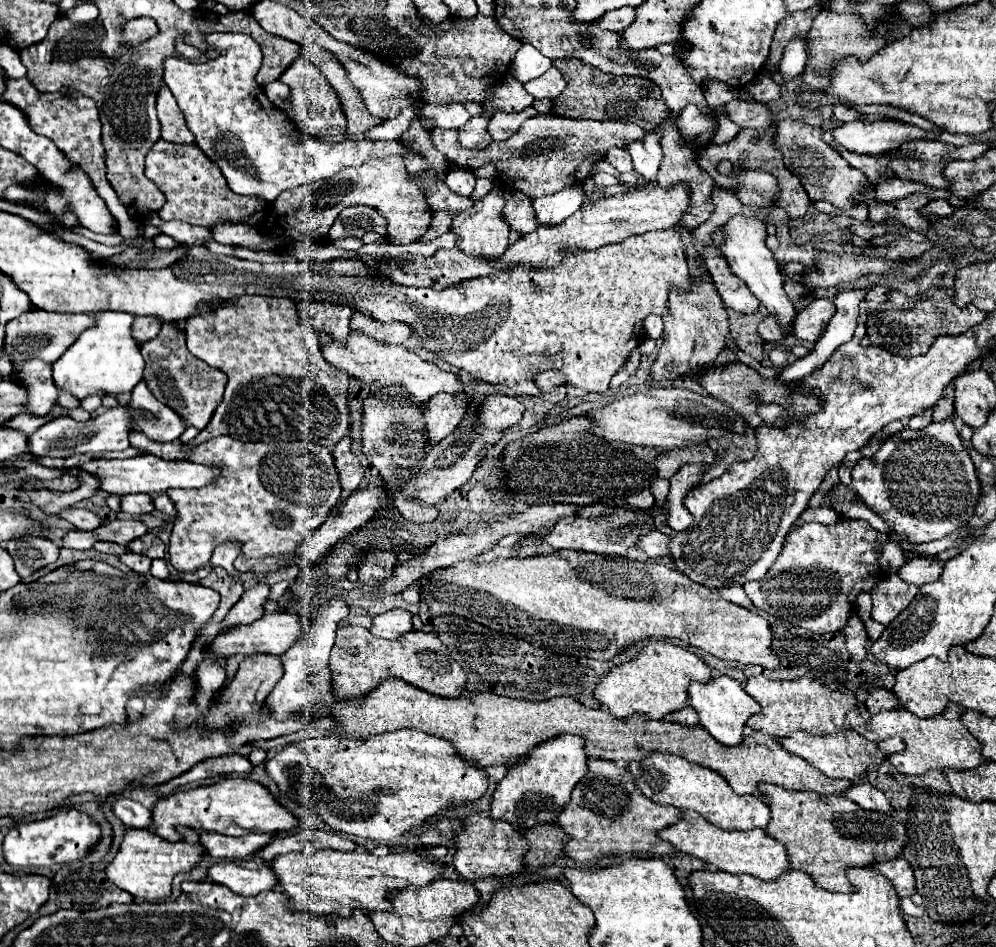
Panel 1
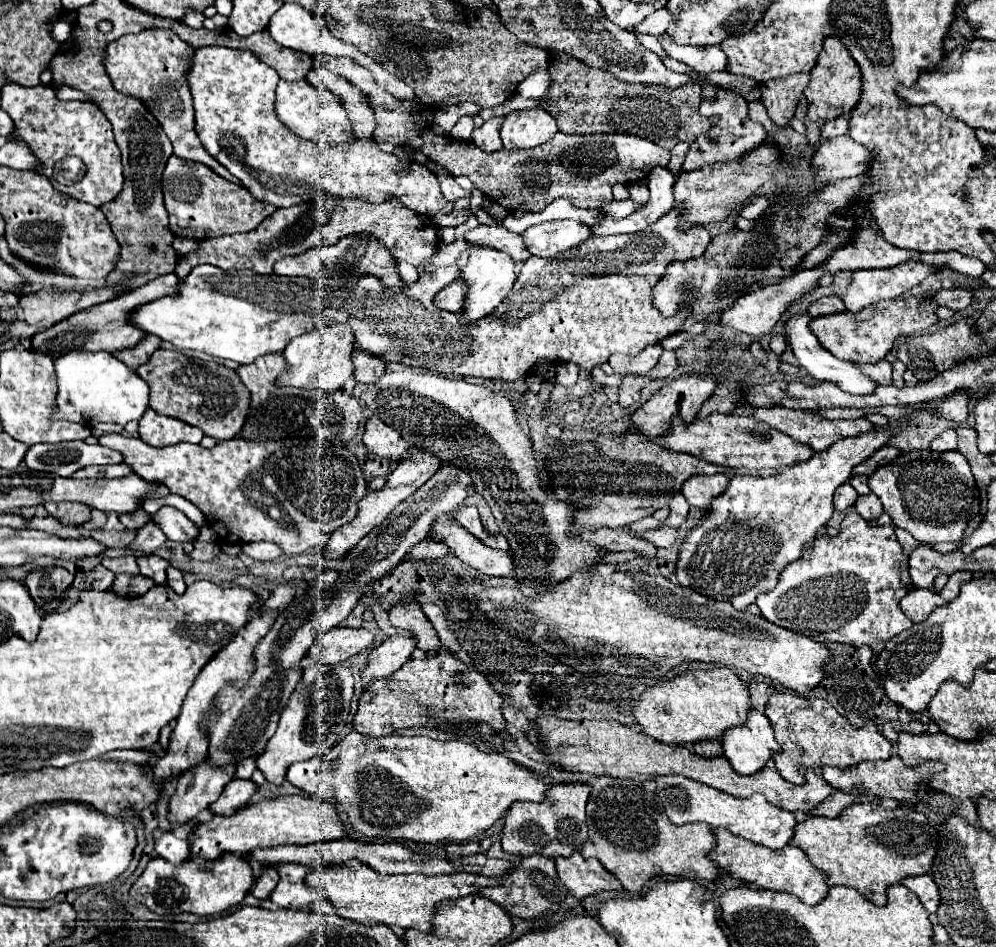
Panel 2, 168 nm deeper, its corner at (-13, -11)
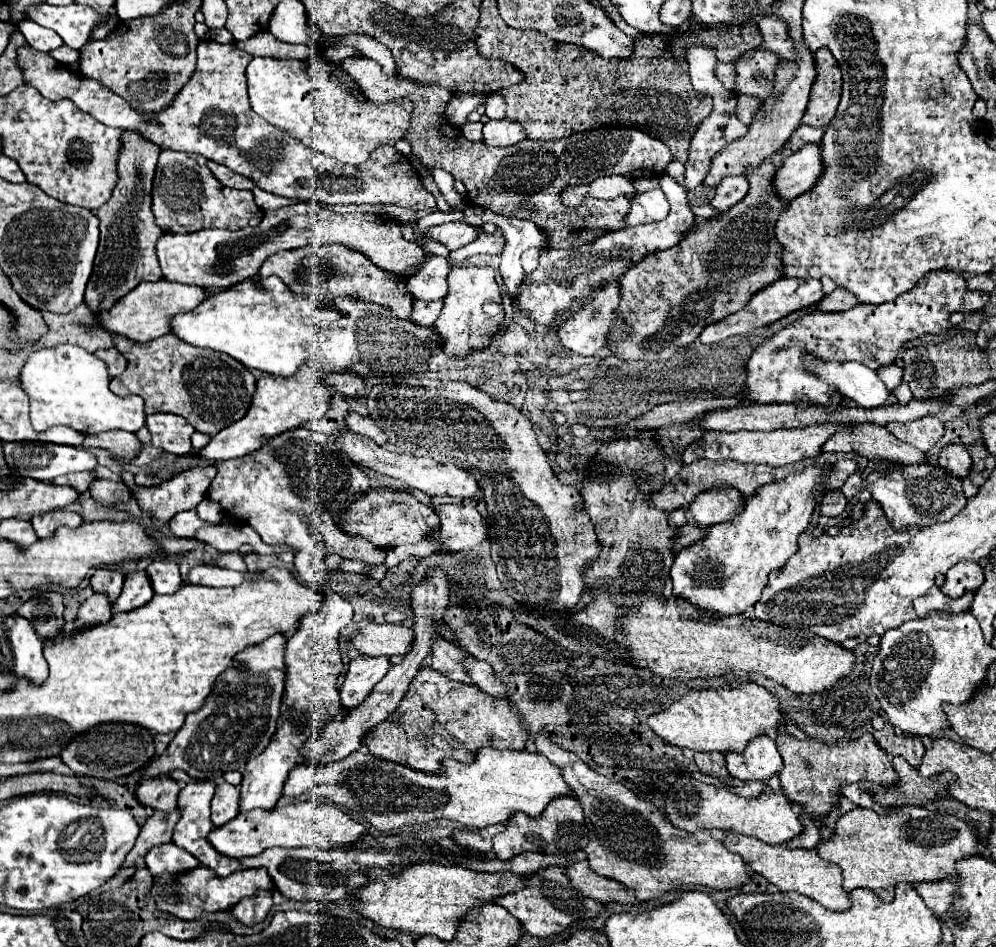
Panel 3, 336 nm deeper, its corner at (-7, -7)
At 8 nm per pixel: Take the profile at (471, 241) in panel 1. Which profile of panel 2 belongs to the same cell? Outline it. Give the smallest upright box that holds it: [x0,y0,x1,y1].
[461,247,515,323]

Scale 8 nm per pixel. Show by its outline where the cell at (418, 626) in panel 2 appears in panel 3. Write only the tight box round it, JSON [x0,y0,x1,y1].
[431,637,471,683]

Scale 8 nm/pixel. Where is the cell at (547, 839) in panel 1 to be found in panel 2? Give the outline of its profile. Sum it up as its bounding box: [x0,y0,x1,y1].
[555,851,621,899]

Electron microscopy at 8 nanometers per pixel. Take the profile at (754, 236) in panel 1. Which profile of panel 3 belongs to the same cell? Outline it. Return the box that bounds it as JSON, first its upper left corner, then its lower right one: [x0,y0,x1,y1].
[801,353,891,407]

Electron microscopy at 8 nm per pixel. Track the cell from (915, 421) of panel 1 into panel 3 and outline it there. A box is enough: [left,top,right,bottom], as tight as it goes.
[937,443,971,477]

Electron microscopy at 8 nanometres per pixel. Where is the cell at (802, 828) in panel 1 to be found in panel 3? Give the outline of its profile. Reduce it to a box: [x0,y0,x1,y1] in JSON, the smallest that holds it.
[817,807,979,901]

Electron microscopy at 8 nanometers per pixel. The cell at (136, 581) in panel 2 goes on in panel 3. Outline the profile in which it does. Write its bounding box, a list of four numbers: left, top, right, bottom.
[75,593,113,629]

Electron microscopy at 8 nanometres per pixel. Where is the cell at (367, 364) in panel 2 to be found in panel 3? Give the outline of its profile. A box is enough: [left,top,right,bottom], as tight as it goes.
[323,371,365,397]

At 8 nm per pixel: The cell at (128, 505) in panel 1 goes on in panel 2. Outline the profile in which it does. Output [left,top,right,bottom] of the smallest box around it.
[153,507,199,541]

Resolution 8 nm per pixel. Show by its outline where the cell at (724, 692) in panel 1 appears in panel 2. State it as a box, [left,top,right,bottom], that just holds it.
[721,709,781,775]

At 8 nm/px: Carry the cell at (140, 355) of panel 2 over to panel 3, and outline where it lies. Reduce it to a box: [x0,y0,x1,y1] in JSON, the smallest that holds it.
[95,349,127,377]

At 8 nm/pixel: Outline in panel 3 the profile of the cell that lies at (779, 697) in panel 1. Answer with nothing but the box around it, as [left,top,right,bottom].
[775,727,897,817]

